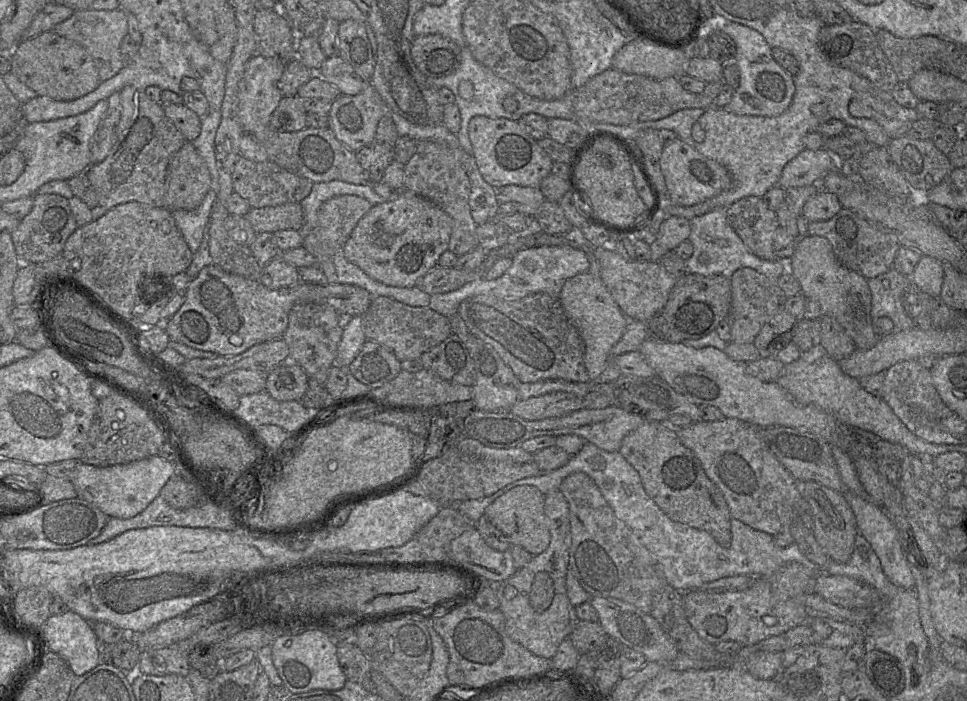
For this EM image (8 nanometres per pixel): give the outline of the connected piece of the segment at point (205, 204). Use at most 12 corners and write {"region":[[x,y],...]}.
{"region":[[208,193],[194,210],[174,210],[176,226],[193,254],[217,200]]}

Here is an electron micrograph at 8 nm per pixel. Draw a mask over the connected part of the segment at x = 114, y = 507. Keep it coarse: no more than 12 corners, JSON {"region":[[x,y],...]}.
{"region":[[158,455],[105,467],[78,462],[78,497],[131,518],[174,463]]}

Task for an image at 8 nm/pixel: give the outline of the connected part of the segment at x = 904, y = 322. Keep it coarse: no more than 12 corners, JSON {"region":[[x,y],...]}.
{"region":[[894,268],[867,279],[872,319],[916,327],[902,304],[910,277]]}

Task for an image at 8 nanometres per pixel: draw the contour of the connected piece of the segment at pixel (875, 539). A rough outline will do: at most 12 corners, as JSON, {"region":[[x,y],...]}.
{"region":[[851,492],[858,533],[887,579],[914,589],[901,535],[885,510]]}

